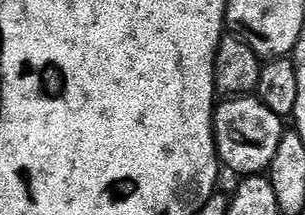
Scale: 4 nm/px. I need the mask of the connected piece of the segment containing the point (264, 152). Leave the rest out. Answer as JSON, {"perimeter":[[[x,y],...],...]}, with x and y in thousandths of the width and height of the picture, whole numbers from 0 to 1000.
{"perimeter":[[[748,451],[711,493],[695,544],[695,595],[708,642],[708,716],[738,781],[777,823],[849,819],[875,800],[898,744],[898,712],[938,614],[934,558],[885,526],[872,488],[836,451]]]}

